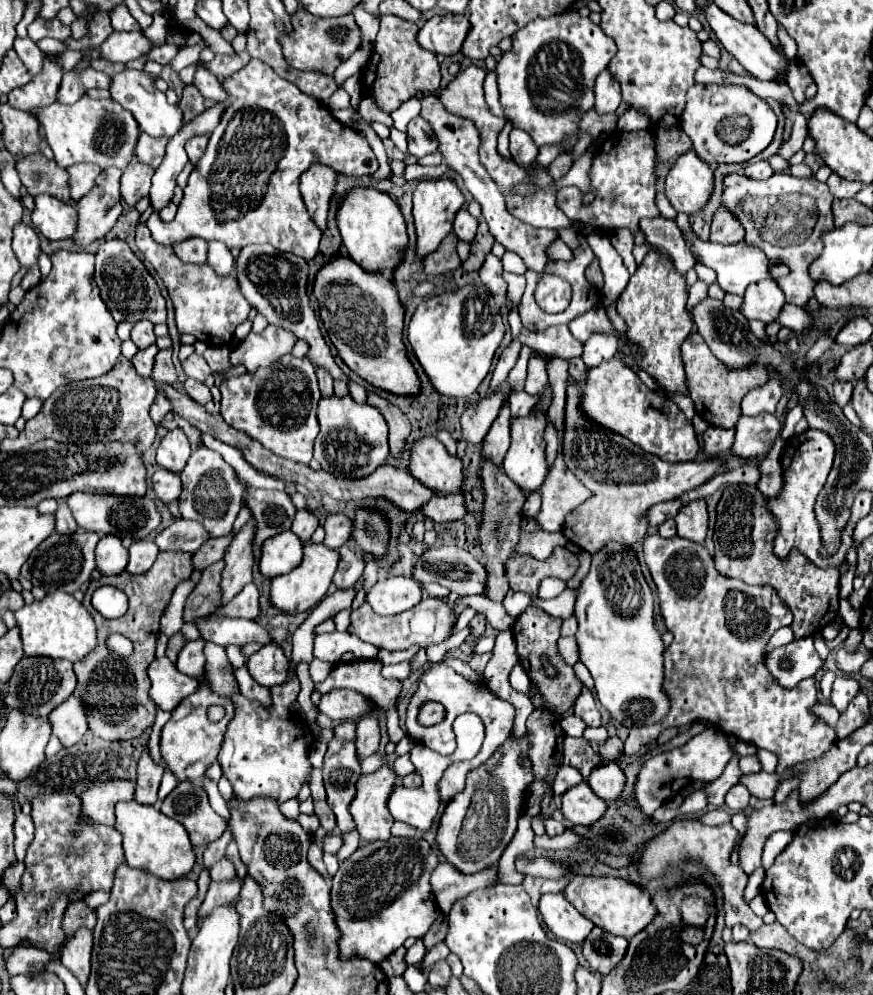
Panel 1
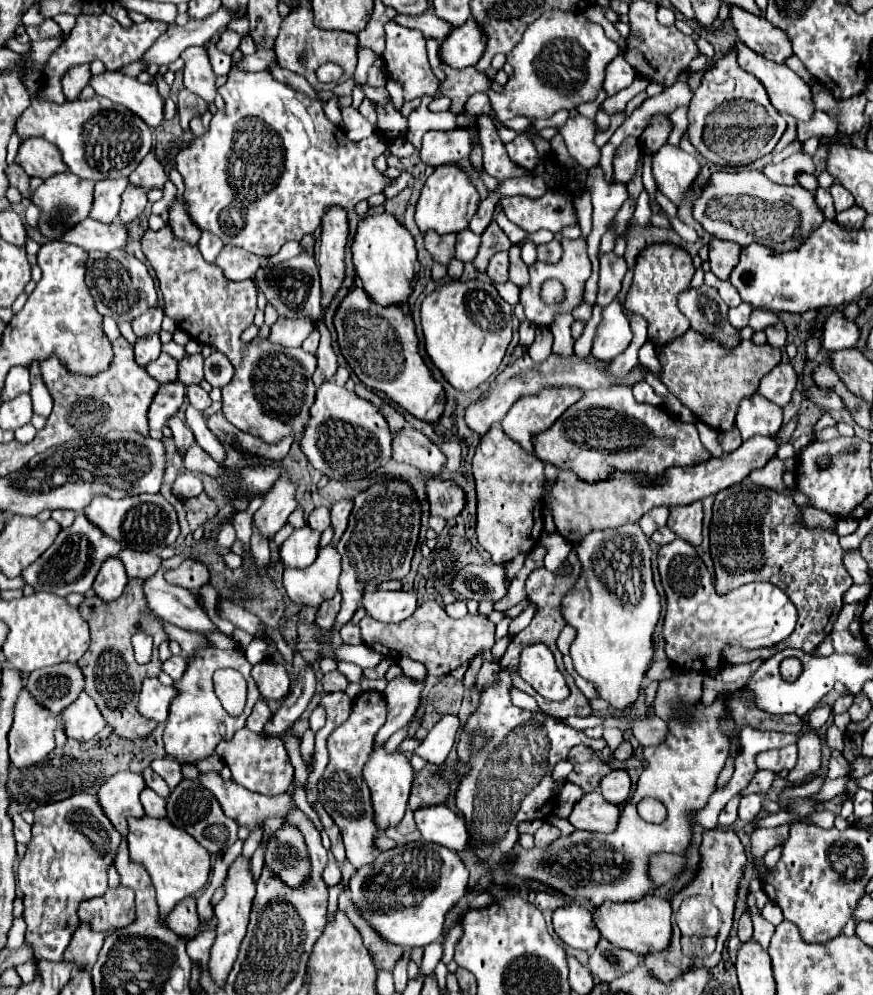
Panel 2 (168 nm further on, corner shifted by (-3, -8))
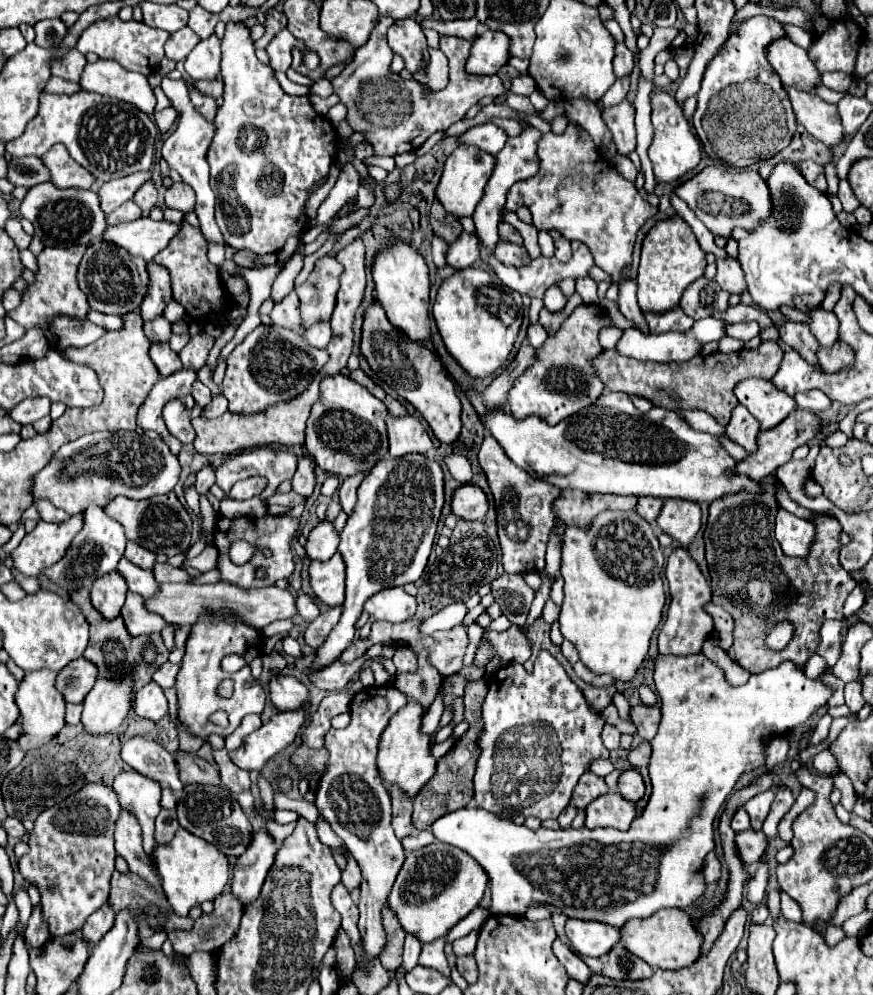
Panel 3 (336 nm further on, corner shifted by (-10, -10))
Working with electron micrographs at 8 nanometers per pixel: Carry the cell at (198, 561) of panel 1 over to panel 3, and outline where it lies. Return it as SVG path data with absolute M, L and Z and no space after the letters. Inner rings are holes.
M154 564L154 578L158 582L188 582L188 574L184 568L172 568L170 564Z

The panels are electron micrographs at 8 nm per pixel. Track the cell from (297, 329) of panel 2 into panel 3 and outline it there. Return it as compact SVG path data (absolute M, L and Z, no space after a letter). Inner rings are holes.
M324 256L316 260L316 266L310 272L308 280L296 286L304 328L314 324L314 320L328 320L332 316L342 272L344 266L336 258Z

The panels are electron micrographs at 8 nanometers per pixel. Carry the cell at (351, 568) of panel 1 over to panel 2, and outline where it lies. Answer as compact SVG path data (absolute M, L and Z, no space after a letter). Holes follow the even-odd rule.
M337 592L331 600L327 600L327 602L323 602L323 604L319 606L317 624L319 624L321 628L327 628L327 630L329 630L329 628L333 626L335 618L337 618L339 610L341 610L341 592Z

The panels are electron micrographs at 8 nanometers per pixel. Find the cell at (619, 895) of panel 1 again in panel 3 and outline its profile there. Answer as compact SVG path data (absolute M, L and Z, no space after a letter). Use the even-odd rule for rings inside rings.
M664 908L646 920L630 920L622 928L622 944L630 948L638 958L648 962L654 968L662 970L682 970L694 964L702 954L702 934L692 924L690 916L684 910Z

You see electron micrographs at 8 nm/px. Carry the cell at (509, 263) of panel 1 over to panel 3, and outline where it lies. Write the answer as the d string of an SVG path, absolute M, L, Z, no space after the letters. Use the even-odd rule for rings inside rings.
M540 232L540 250L542 250L542 256L554 256L554 240L548 232Z

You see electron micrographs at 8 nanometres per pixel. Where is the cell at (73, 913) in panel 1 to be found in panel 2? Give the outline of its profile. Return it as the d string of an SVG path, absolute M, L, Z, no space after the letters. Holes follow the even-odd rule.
M119 886L117 890L107 890L107 894L83 902L79 906L77 910L79 924L89 924L97 932L127 926L135 918L133 900L135 894L131 894L131 890L127 888Z

